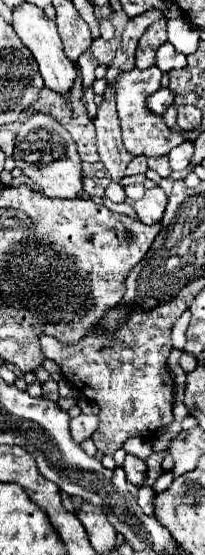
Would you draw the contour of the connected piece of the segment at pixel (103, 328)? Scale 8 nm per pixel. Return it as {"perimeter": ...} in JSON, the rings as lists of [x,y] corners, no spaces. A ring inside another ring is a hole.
{"perimeter":[[[172,297],[168,303],[162,303],[160,307],[150,311],[144,309],[136,311],[136,307],[128,307],[128,305],[124,307],[122,303],[118,303],[102,317],[102,321],[96,323],[96,329],[90,335],[82,337],[76,345],[64,345],[58,339],[52,339],[48,335],[40,337],[42,353],[62,369],[64,379],[72,383],[72,387],[76,387],[84,397],[100,405],[100,413],[98,413],[100,427],[92,435],[92,441],[98,447],[98,451],[102,451],[104,455],[114,455],[114,451],[120,449],[128,437],[140,437],[150,441],[156,437],[156,431],[160,427],[174,421],[172,415],[174,379],[168,371],[166,359],[172,351],[172,339],[170,339],[172,327],[186,309],[188,305],[178,297]]]}

